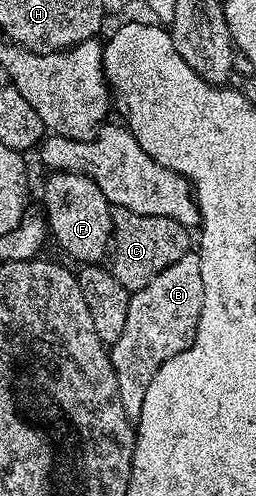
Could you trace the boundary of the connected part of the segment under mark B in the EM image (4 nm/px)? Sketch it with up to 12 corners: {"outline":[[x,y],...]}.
{"outline":[[196,252],[129,297],[110,346],[118,396],[140,417],[166,360],[190,348],[203,303]]}

